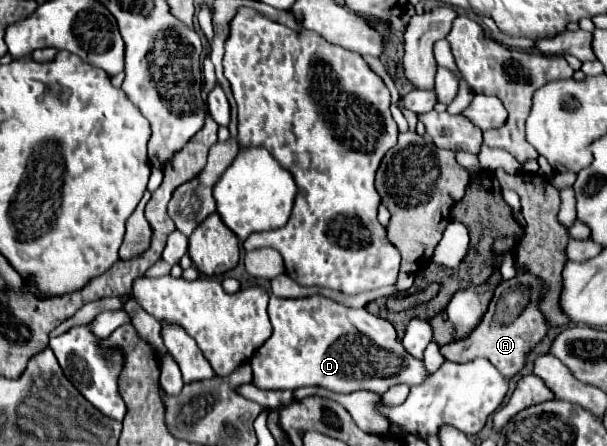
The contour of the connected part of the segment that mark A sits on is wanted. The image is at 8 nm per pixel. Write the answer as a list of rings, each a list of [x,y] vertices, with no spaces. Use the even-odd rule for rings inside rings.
[[[529,301],[527,307],[519,313],[519,317],[515,317],[509,325],[493,323],[493,313],[491,315],[487,313],[483,317],[483,321],[475,327],[475,331],[469,337],[443,345],[441,347],[441,355],[447,361],[453,361],[453,363],[465,363],[465,361],[477,359],[477,357],[485,357],[487,361],[491,361],[495,365],[495,369],[505,379],[511,379],[519,369],[523,369],[527,353],[545,337],[545,333],[547,333],[545,319],[543,319],[541,311],[537,311],[537,303]]]

